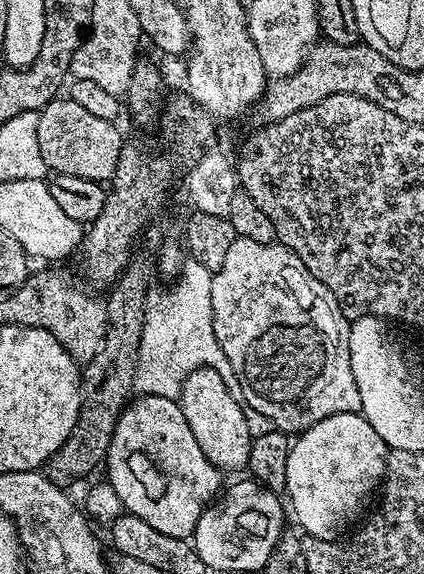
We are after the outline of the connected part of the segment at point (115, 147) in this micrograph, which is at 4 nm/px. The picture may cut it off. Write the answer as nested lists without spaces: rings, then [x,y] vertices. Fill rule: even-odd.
[[[68,96],[54,98],[43,110],[38,111],[38,127],[36,136],[40,140],[40,156],[44,156],[44,164],[47,171],[55,174],[67,174],[68,176],[80,176],[84,180],[92,180],[99,184],[109,183],[116,172],[117,160],[124,143],[124,135],[117,130],[117,125],[108,120],[100,120],[100,116],[92,116],[76,100]]]

